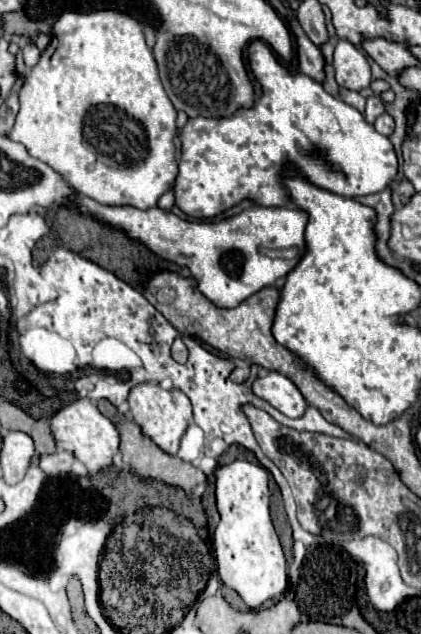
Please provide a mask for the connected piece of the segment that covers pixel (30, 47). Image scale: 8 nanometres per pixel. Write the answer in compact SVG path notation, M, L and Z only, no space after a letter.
M27 43L25 47L23 47L23 59L25 59L25 65L27 67L33 67L37 61L39 61L39 49L37 49L37 45L35 43Z

